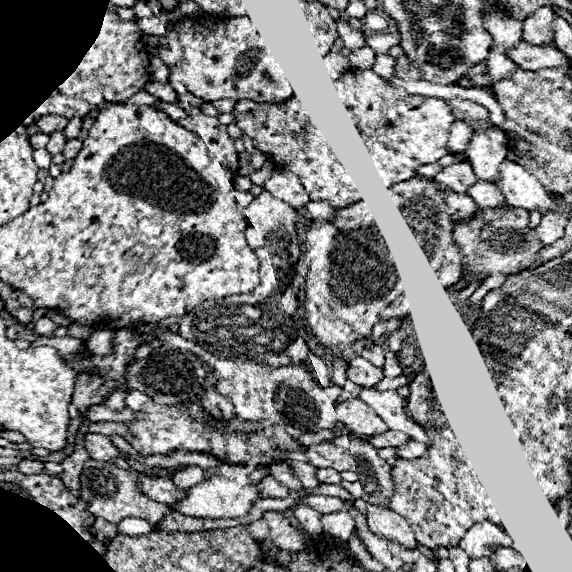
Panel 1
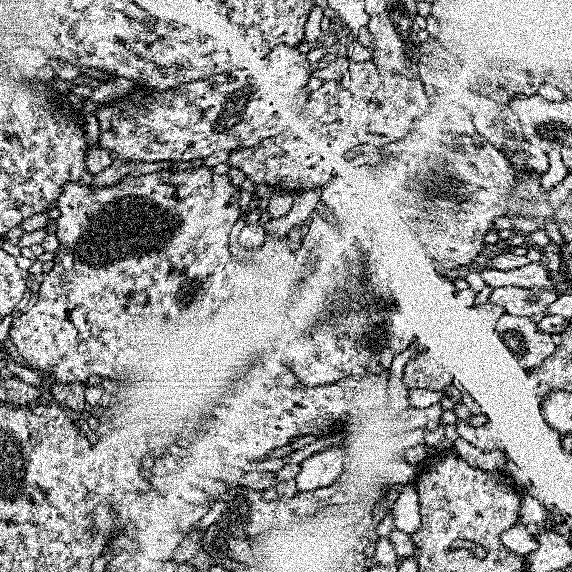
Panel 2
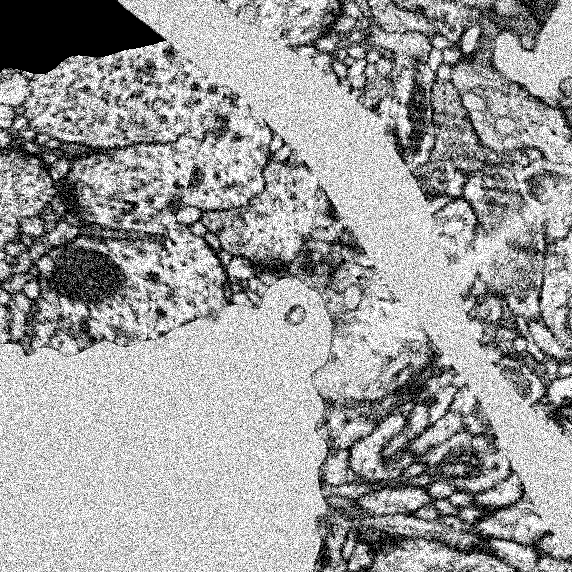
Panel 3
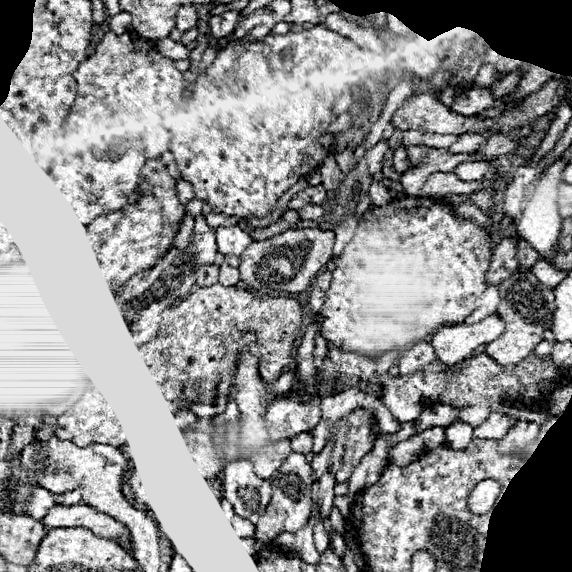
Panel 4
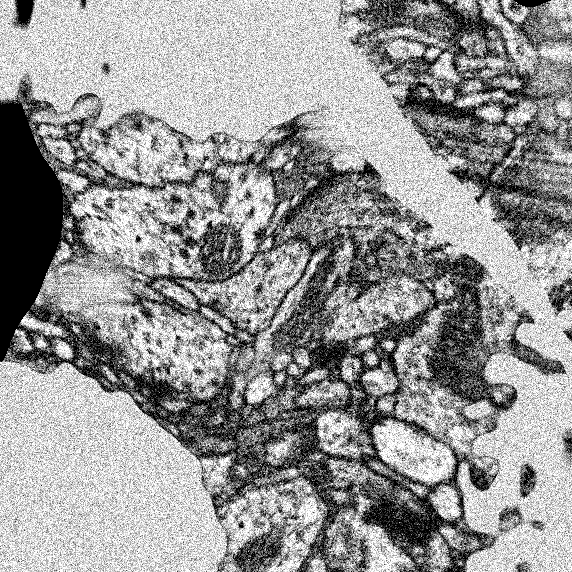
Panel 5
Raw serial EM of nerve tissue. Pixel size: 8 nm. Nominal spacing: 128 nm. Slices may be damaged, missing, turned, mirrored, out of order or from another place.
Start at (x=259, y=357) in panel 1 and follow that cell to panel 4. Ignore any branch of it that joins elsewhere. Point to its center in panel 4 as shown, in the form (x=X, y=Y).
(x=290, y=264)

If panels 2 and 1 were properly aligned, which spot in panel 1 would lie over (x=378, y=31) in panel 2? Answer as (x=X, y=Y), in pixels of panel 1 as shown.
(x=407, y=69)

